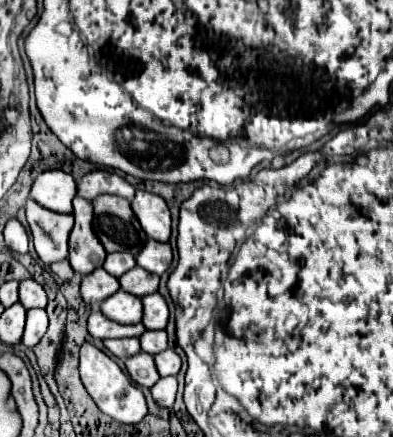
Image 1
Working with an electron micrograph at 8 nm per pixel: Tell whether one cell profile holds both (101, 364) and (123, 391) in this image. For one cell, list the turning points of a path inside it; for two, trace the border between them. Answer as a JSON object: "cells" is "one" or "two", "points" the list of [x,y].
{"cells":"one","points":[[109,379]]}

